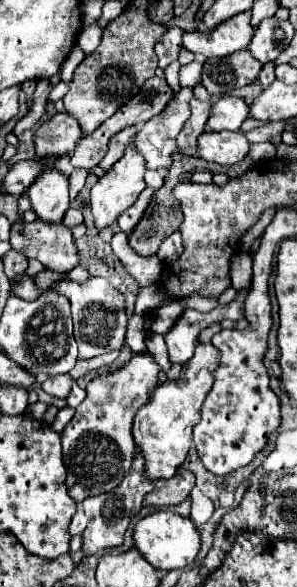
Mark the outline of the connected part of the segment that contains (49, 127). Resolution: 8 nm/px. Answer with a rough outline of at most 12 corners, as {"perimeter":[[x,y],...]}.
{"perimeter":[[67,112],[33,134],[37,158],[73,152],[83,134]]}

